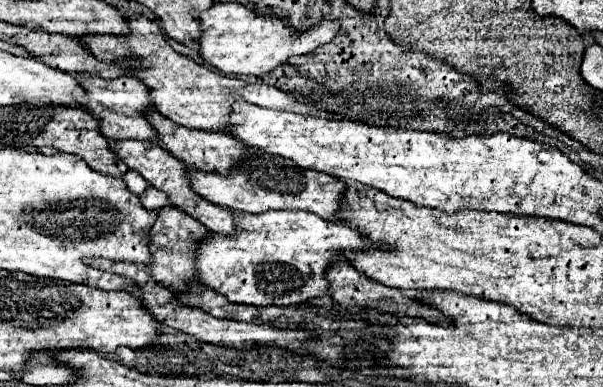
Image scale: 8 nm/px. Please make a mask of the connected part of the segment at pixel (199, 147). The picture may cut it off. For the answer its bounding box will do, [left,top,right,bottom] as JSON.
[150,109,250,173]

